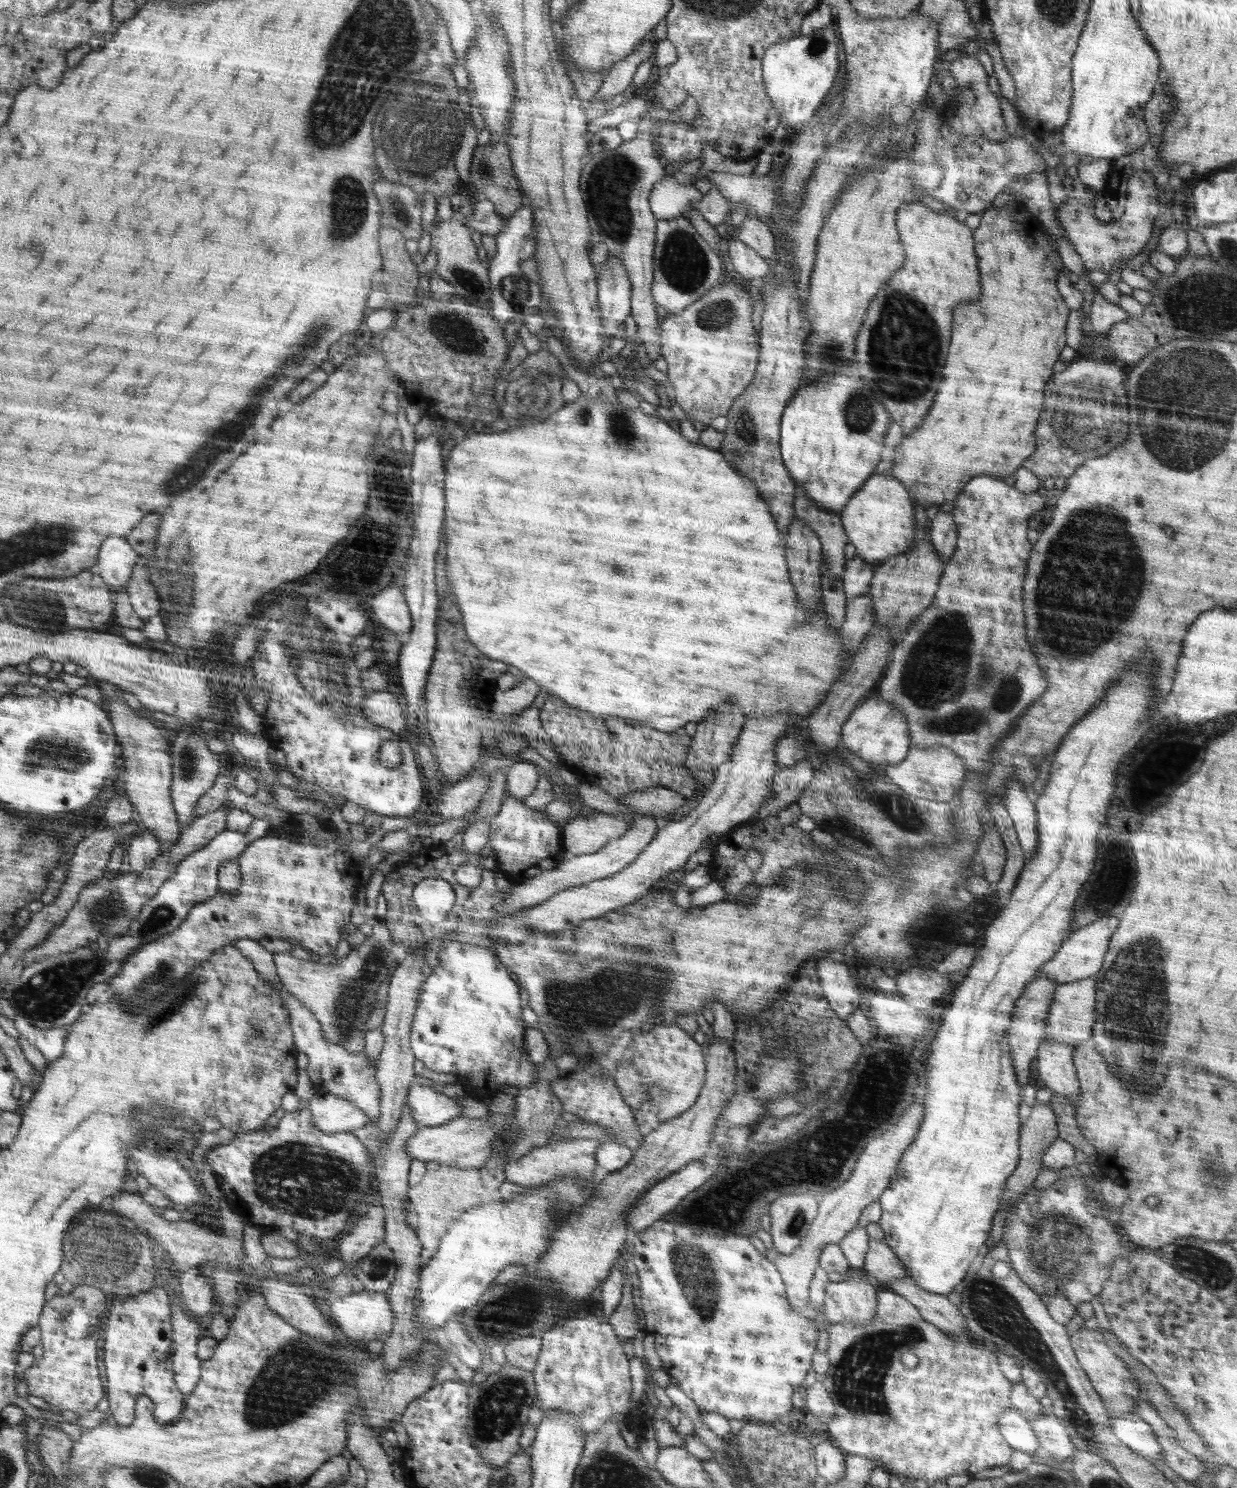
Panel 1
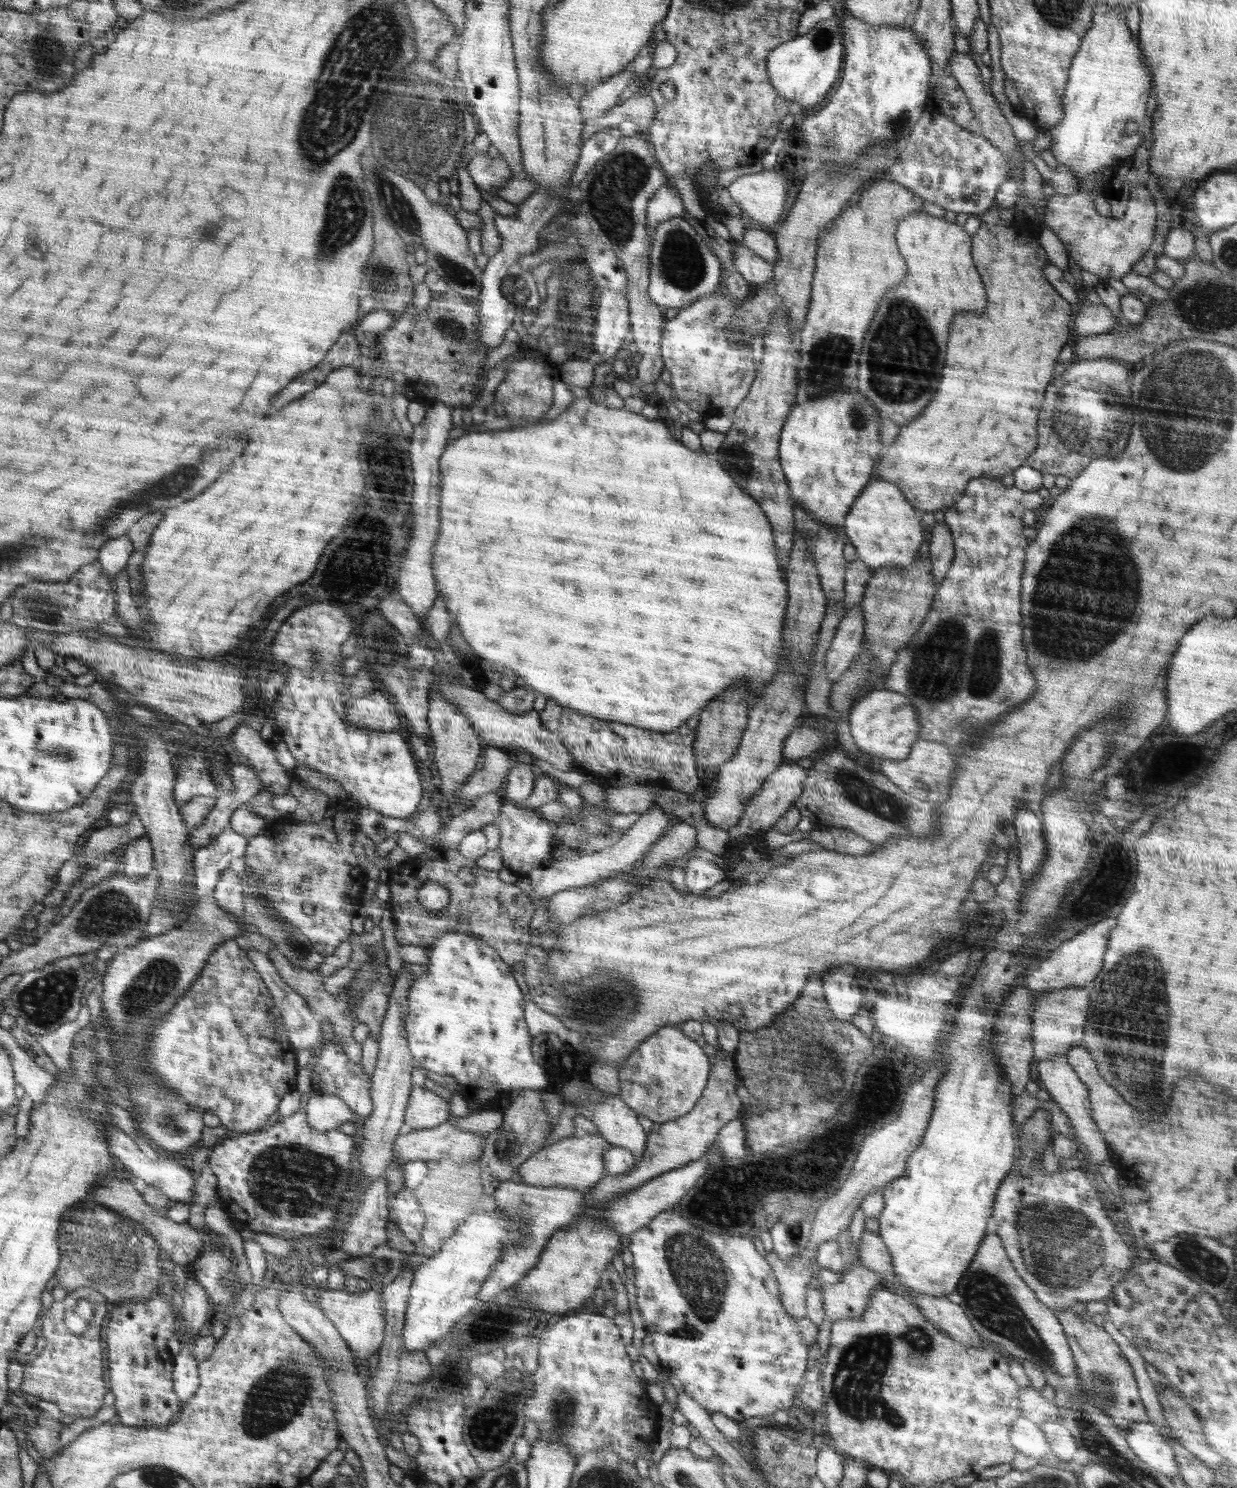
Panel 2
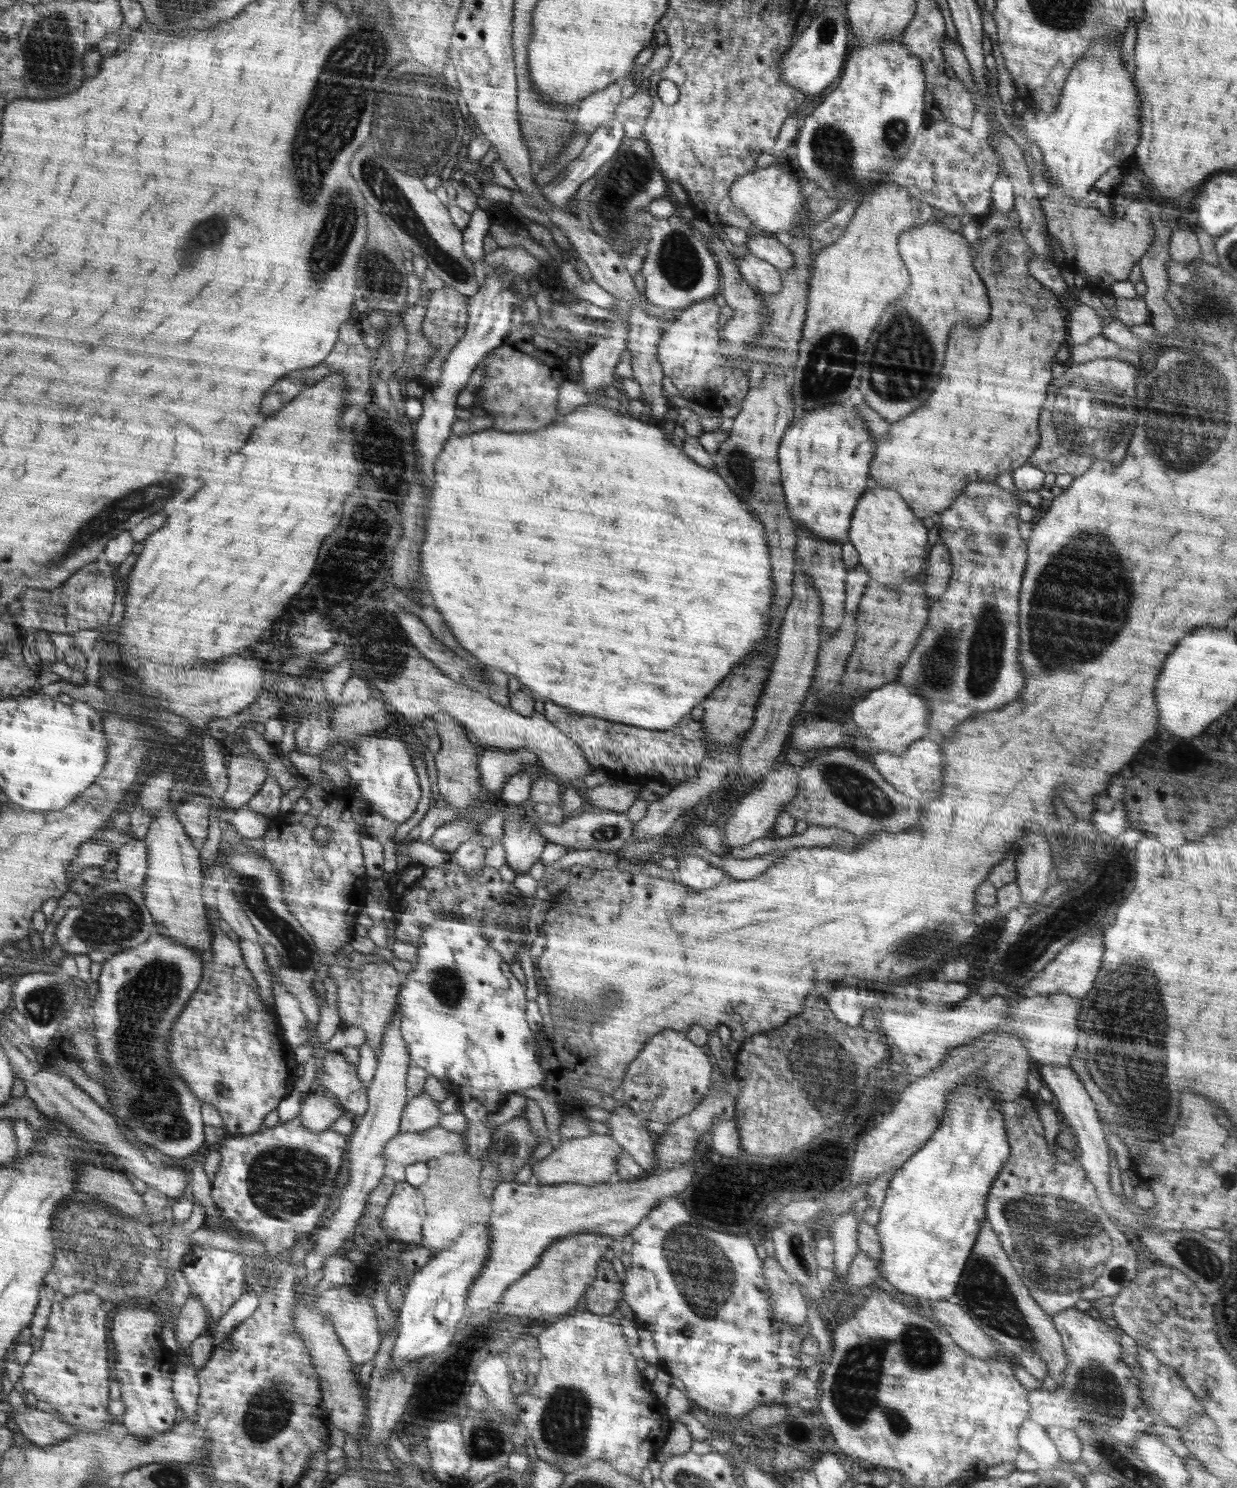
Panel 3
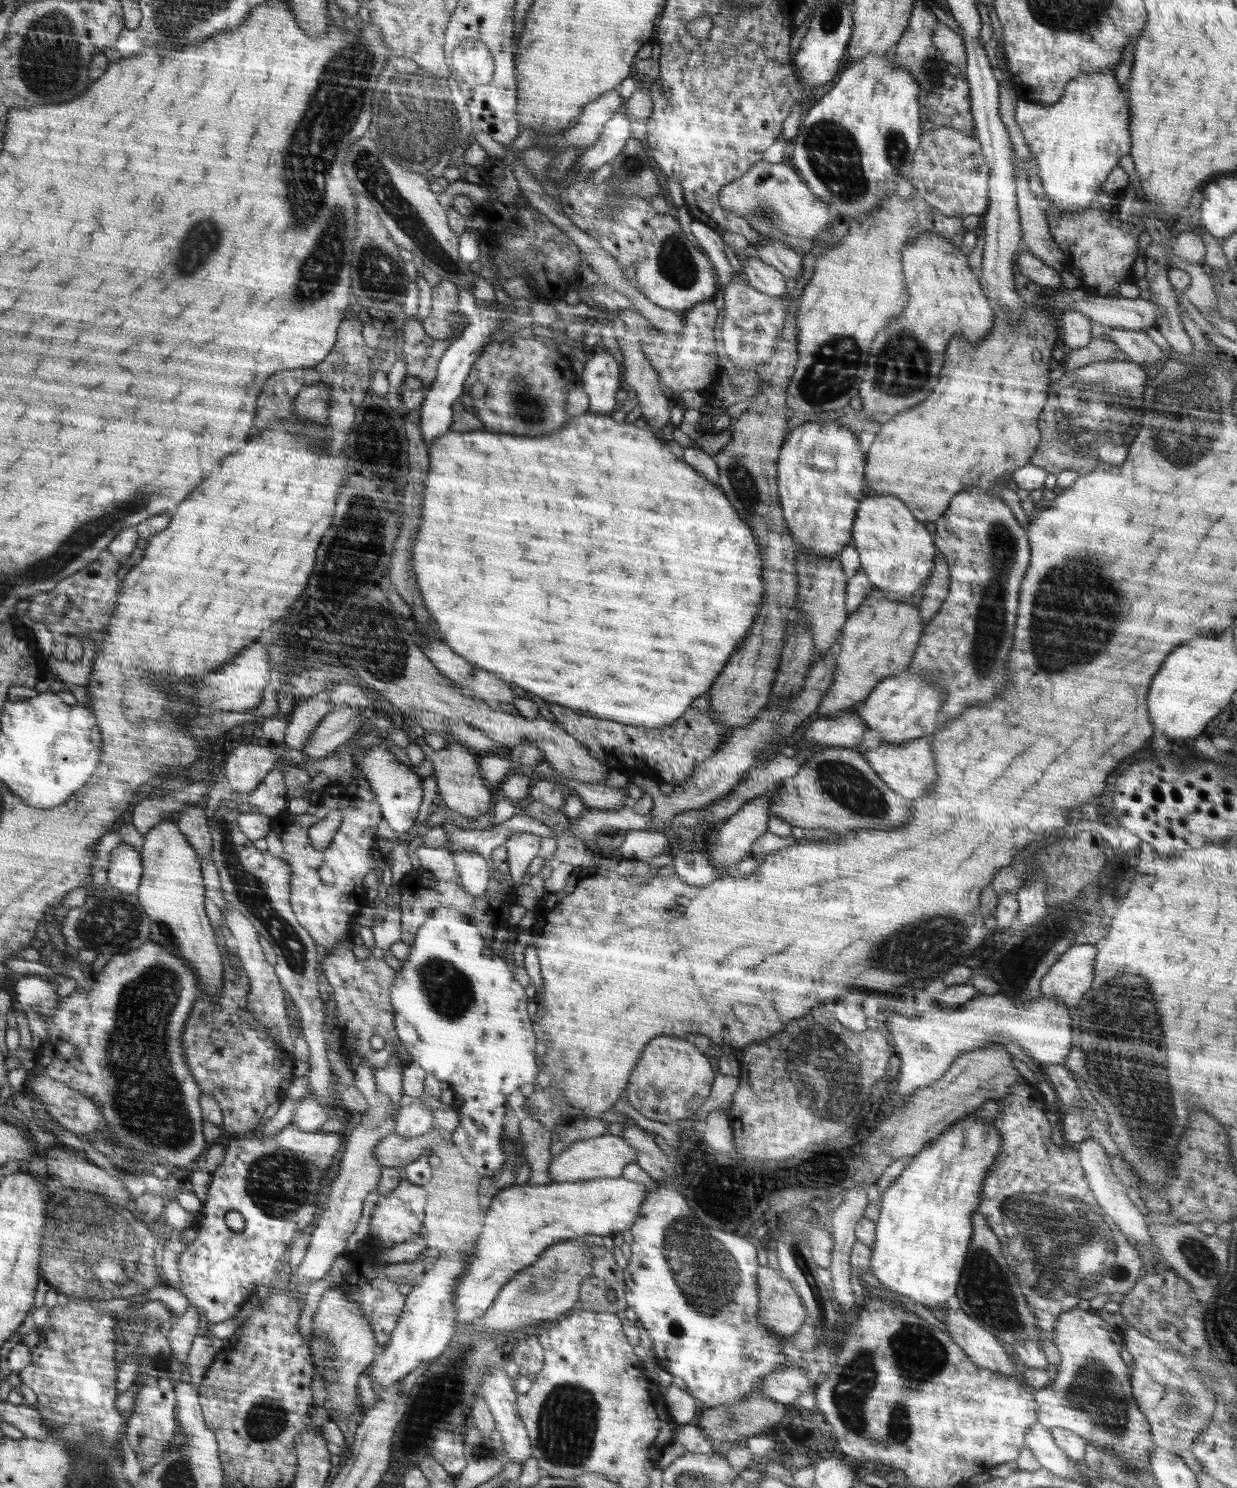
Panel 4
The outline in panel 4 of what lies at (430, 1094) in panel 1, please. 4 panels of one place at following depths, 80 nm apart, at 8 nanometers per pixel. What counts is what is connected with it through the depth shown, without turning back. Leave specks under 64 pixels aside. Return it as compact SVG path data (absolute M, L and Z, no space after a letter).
M414 1099L410 1104L398 1110L395 1121L396 1134L414 1138L432 1130L435 1118L432 1115L432 1111L422 1101Z

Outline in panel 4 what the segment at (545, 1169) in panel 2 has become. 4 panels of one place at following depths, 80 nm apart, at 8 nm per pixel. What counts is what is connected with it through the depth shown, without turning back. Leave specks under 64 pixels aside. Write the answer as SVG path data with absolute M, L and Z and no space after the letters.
M610 1133L589 1139L581 1139L567 1145L567 1148L560 1154L557 1154L549 1162L548 1174L552 1182L576 1182L588 1181L595 1178L618 1178L624 1172L624 1168L631 1162L637 1162L637 1150L634 1150L624 1138Z

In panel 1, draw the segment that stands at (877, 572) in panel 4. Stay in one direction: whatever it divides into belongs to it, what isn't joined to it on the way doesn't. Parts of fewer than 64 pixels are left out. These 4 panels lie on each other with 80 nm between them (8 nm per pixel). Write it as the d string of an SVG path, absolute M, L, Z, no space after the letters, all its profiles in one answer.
M888 472L873 473L863 484L862 488L852 495L850 502L840 511L841 523L847 534L850 544L857 550L857 556L864 562L877 566L888 558L897 557L911 549L915 535L915 505L907 492L907 489Z

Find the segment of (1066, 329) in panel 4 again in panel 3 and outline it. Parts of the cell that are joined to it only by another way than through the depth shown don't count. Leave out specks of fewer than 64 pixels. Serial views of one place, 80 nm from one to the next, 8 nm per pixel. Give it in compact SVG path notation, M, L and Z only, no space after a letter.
M1078 302L1077 307L1068 312L1067 344L1073 346L1088 342L1096 335L1100 335L1104 327L1102 317L1092 307Z

